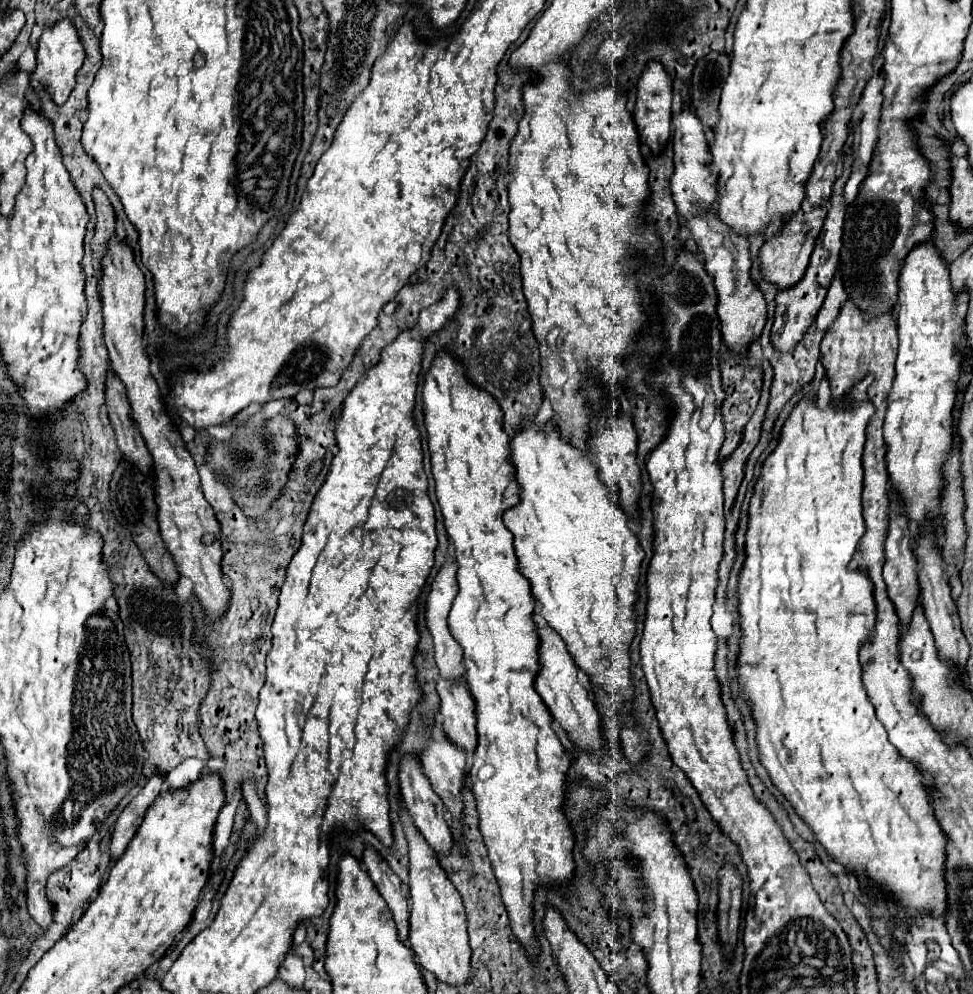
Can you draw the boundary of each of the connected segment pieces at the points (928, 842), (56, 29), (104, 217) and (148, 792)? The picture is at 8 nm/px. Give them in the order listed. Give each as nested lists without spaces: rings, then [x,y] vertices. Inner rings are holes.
[[[867,374],[861,382],[857,382],[849,398],[841,402],[841,408],[837,408],[833,402],[827,408],[817,406],[817,398],[801,398],[795,408],[791,410],[789,418],[785,420],[781,428],[779,442],[775,450],[767,456],[761,468],[761,476],[755,484],[751,502],[749,502],[749,524],[745,534],[745,562],[739,572],[737,582],[737,600],[739,600],[739,624],[741,624],[741,642],[739,642],[739,654],[737,654],[737,680],[741,688],[741,698],[747,702],[751,716],[755,720],[757,730],[757,748],[759,748],[759,760],[765,766],[765,770],[771,776],[773,786],[785,796],[785,800],[795,808],[799,818],[811,828],[817,842],[829,852],[829,856],[845,866],[851,876],[855,876],[863,886],[861,892],[865,898],[869,898],[869,910],[871,910],[871,928],[877,934],[879,942],[887,948],[891,958],[895,958],[897,970],[903,968],[903,960],[899,958],[903,944],[895,936],[897,916],[891,912],[891,904],[897,910],[905,912],[905,922],[911,924],[923,916],[935,916],[945,918],[947,916],[947,880],[945,880],[945,860],[947,860],[947,836],[945,830],[941,830],[939,820],[935,818],[933,808],[933,794],[937,792],[935,786],[925,784],[925,772],[919,768],[917,762],[905,760],[899,750],[889,742],[885,726],[877,720],[875,708],[869,700],[869,694],[863,686],[863,664],[859,662],[859,650],[869,640],[871,632],[875,632],[877,622],[877,608],[873,600],[873,582],[869,574],[861,568],[849,568],[857,546],[861,538],[867,532],[865,518],[863,518],[863,504],[861,504],[861,492],[863,492],[863,452],[866,442],[867,422],[873,416],[873,406],[867,398],[867,386],[871,384],[871,374]]]
[[[65,18],[61,22],[57,22],[53,28],[43,32],[43,36],[39,40],[37,68],[33,72],[33,78],[43,82],[49,88],[55,104],[63,104],[67,100],[69,92],[75,88],[75,74],[81,68],[83,58],[85,58],[85,50],[83,50],[79,36],[77,36],[77,30],[75,30],[73,22]]]
[[[95,188],[93,202],[95,202],[95,210],[97,210],[97,222],[95,222],[95,236],[91,240],[91,250],[93,250],[95,264],[99,264],[105,254],[105,244],[107,244],[111,232],[115,232],[115,214],[113,214],[113,206],[103,190]]]
[[[155,772],[147,780],[145,788],[119,814],[119,820],[115,822],[115,830],[113,830],[113,836],[111,836],[111,860],[119,858],[125,852],[127,844],[131,842],[137,828],[141,826],[147,808],[155,802],[155,798],[159,798],[159,794],[163,790],[163,782],[165,782],[165,776]]]

